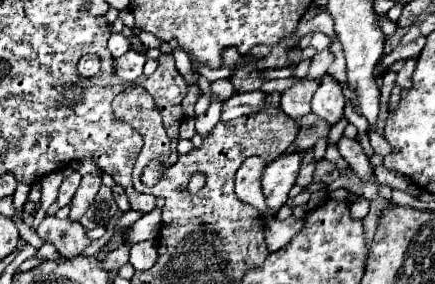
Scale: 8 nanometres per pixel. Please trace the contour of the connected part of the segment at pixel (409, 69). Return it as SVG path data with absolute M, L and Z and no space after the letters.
M410 58L410 60L406 60L404 68L398 72L398 82L396 82L396 84L398 84L402 90L410 88L410 84L412 84L412 72L414 72L414 68L416 68L416 58Z

